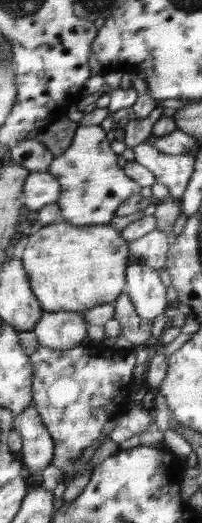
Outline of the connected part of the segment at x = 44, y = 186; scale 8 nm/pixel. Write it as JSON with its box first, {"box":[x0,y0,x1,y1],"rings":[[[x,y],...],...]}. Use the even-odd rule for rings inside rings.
{"box":[25,171,61,212],"rings":[[[48,171],[33,172],[25,180],[26,206],[30,212],[56,203],[61,196],[61,183]]]}

